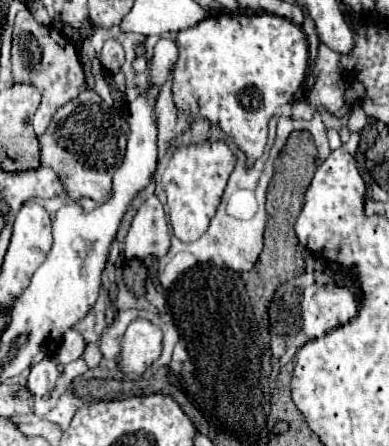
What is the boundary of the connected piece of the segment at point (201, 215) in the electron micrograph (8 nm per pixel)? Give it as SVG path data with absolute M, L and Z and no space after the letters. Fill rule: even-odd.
M225 141L205 143L197 147L181 147L171 157L163 173L163 189L167 191L169 221L173 233L183 243L191 243L207 231L209 221L215 215L217 205L221 201L227 179L233 171L233 165L235 165L235 155Z

